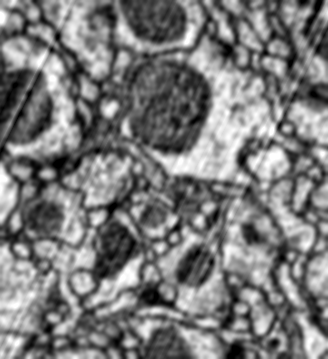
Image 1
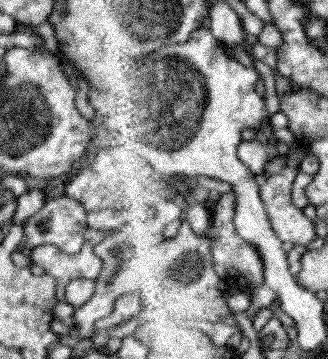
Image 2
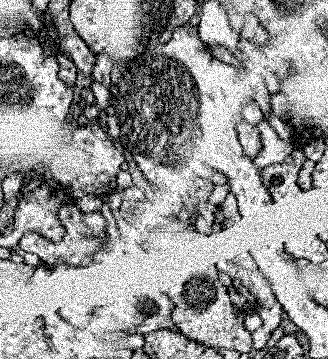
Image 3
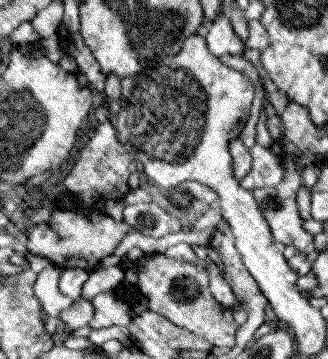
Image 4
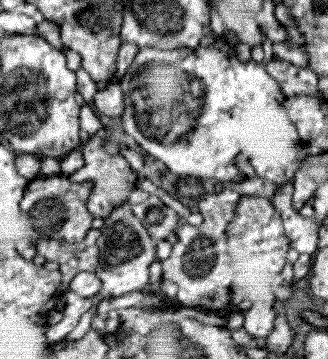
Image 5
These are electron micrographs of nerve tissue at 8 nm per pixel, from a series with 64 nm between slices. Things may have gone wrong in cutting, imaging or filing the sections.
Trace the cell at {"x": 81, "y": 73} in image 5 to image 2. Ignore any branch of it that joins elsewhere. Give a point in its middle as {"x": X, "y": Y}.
{"x": 101, "y": 101}

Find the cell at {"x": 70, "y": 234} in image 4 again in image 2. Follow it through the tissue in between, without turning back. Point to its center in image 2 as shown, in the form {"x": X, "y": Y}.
{"x": 65, "y": 268}

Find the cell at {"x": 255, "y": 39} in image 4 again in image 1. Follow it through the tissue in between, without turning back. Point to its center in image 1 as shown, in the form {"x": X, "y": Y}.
{"x": 281, "y": 48}

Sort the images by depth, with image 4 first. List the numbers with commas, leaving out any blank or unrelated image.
4, 3, 2, 1, 5

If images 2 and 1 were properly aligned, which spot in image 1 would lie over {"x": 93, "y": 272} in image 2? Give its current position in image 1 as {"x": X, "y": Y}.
{"x": 90, "y": 265}

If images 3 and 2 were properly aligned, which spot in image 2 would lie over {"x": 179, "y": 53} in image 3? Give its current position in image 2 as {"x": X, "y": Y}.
{"x": 189, "y": 54}

